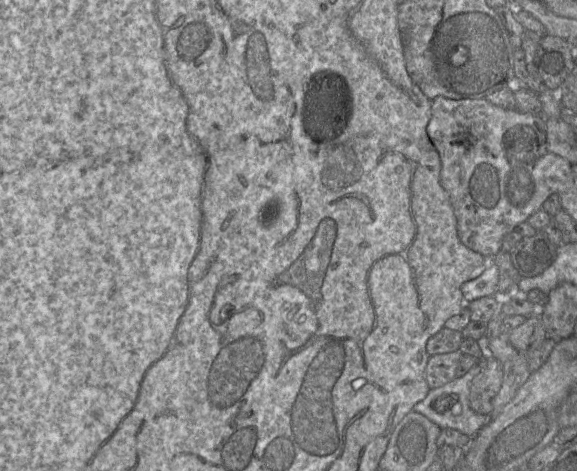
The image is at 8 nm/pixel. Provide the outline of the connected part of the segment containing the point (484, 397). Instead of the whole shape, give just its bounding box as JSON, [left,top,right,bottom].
[469,357,502,416]

